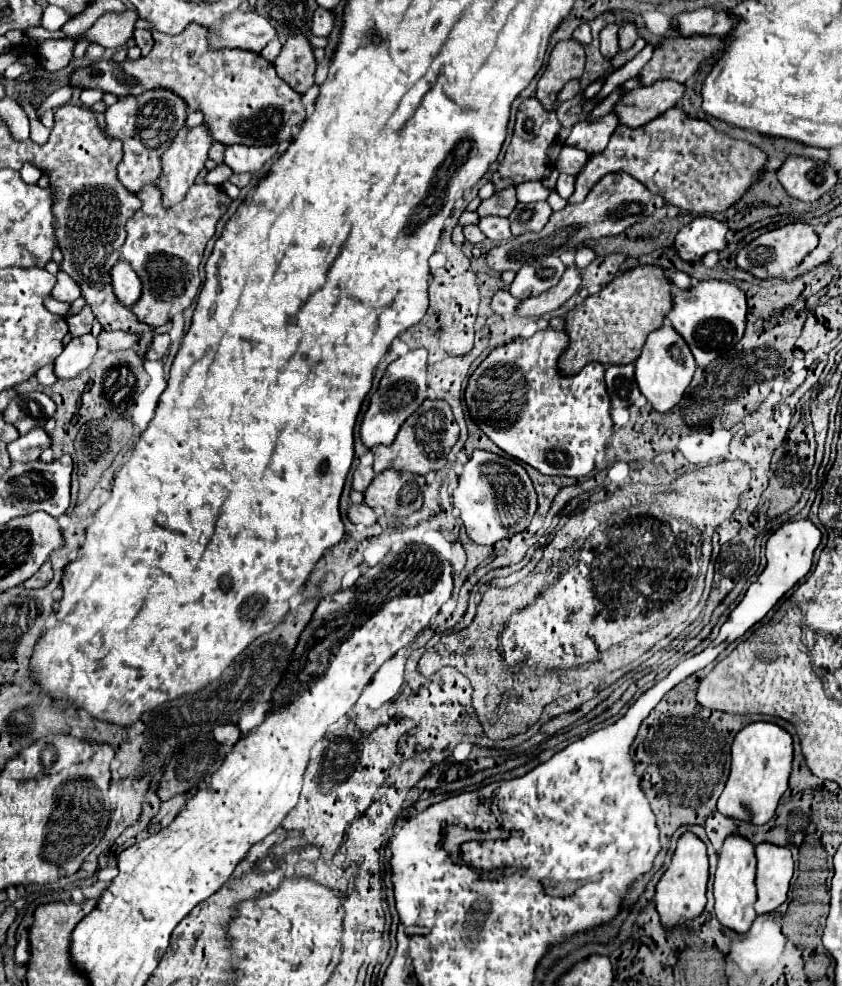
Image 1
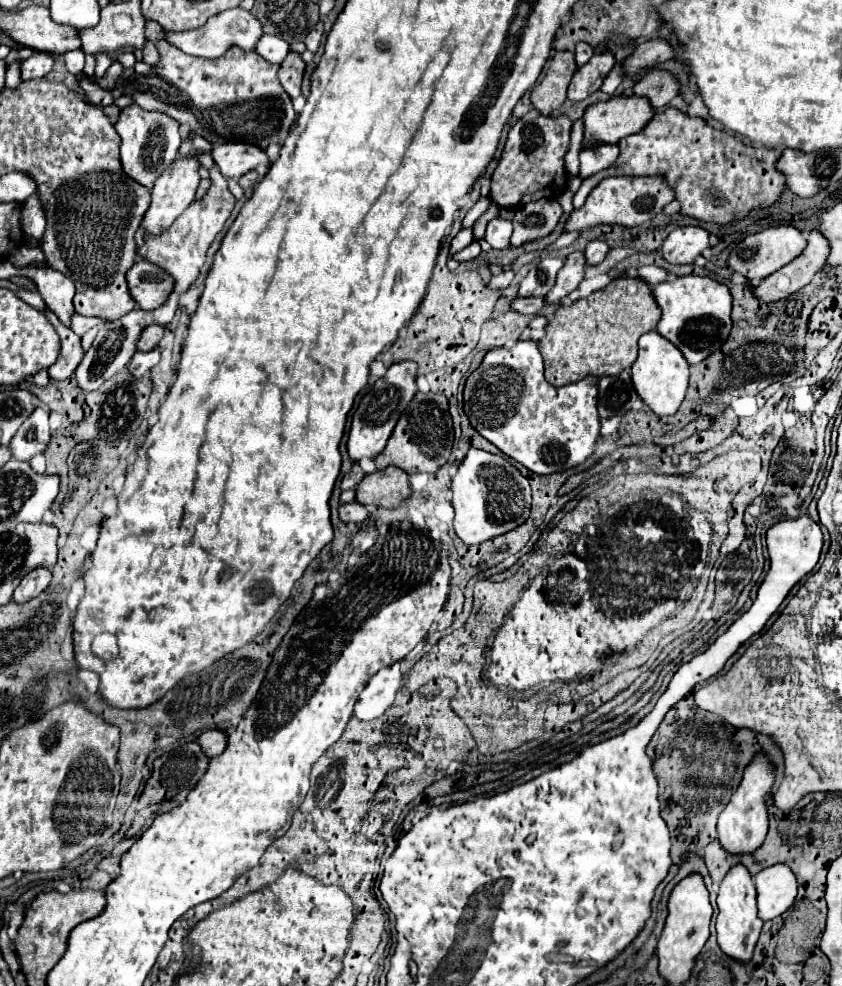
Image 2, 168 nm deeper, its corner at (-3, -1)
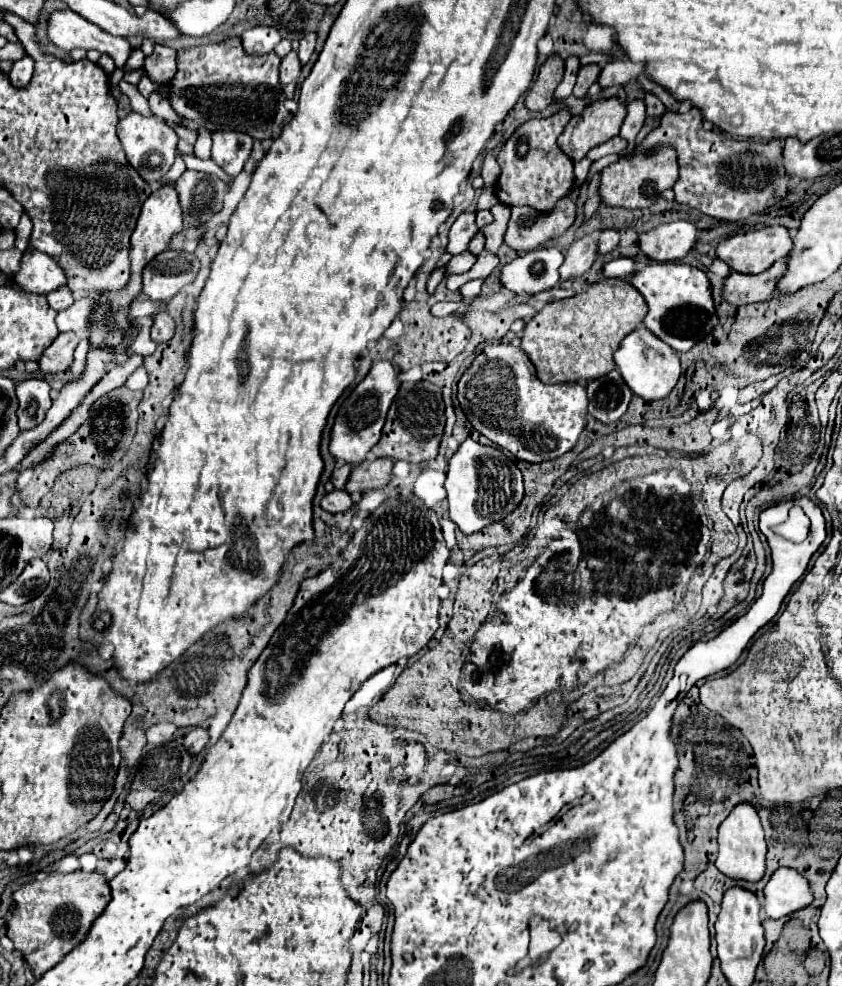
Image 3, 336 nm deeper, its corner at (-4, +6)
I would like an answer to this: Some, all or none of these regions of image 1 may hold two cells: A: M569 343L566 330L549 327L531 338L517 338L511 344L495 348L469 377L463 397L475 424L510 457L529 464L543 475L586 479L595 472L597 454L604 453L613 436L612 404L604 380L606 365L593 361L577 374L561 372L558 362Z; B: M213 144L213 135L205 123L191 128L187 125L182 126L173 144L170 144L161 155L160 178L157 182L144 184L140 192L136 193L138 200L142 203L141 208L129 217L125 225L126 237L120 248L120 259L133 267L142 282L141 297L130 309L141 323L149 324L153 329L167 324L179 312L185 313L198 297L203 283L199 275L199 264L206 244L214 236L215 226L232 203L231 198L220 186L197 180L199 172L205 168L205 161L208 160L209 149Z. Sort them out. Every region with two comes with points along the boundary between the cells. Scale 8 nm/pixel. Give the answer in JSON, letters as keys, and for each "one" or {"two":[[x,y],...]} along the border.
{"A":"one","B":{"two":[[196,179],[187,188],[185,195],[168,207],[162,202],[157,182]]}}

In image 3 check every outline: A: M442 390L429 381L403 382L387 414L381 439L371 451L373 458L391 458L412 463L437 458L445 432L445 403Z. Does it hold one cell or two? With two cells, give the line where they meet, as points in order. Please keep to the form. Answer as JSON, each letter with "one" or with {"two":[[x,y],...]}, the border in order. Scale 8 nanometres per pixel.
{"A":"one"}

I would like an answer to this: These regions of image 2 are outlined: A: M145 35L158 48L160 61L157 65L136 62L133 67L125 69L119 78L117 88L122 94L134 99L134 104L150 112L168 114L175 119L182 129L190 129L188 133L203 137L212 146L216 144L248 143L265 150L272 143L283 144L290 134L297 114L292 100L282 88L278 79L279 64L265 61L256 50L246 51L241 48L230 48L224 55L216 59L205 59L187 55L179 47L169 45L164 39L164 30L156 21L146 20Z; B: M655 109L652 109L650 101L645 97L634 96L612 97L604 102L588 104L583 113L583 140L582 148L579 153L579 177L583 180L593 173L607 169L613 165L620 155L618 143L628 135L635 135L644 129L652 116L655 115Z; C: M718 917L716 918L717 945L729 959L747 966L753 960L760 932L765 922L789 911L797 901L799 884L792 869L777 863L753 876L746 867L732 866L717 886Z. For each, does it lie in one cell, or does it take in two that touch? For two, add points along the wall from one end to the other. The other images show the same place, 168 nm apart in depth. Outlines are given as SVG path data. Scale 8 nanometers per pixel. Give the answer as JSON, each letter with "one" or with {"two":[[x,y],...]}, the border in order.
{"A":"one","B":{"two":[[616,144],[597,143],[592,147],[581,150]]},"C":{"two":[[753,876],[756,894],[756,913],[764,922]]}}

